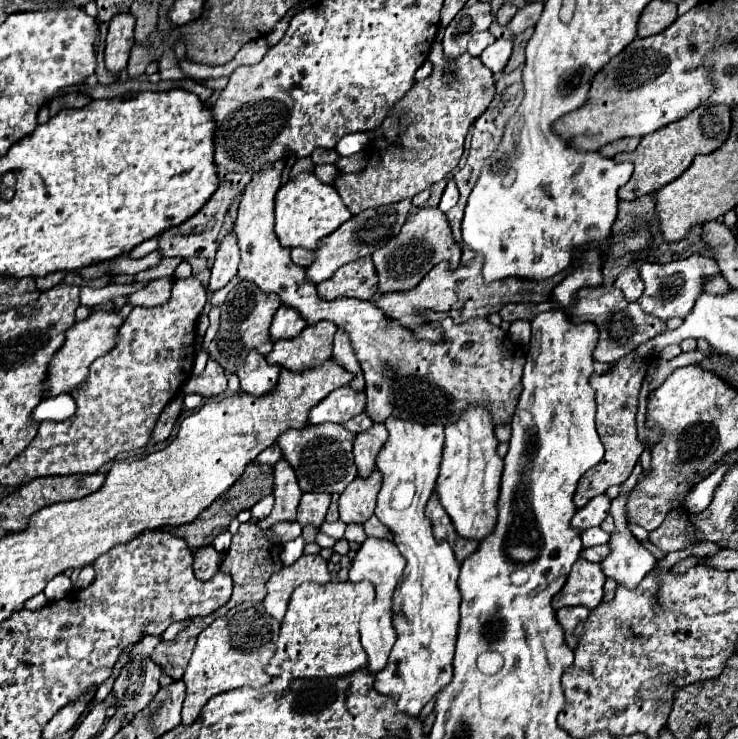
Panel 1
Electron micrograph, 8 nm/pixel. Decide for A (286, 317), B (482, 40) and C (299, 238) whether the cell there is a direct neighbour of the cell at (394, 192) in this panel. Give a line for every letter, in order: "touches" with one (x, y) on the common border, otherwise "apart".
A: apart
B: touches (472, 54)
C: touches (341, 199)

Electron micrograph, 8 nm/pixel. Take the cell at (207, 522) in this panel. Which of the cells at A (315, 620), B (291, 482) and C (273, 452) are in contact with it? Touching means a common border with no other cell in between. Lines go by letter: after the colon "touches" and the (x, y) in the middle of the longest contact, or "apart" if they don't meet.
A: apart
B: touches (272, 480)
C: touches (263, 463)

